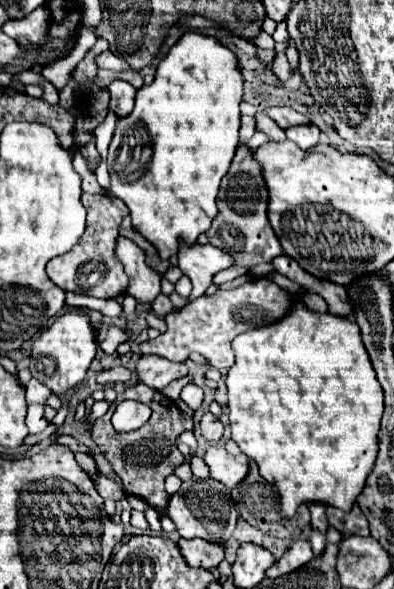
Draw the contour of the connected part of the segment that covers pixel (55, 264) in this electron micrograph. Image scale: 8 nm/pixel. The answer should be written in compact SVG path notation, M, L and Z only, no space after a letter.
M82 195L82 203L88 211L86 219L86 233L82 235L82 241L76 243L68 253L54 257L46 265L46 273L52 283L56 283L64 291L90 295L98 299L116 299L126 293L128 277L124 273L124 267L120 261L116 261L114 255L114 243L118 237L118 227L128 215L128 207L120 199L110 199L106 195Z

